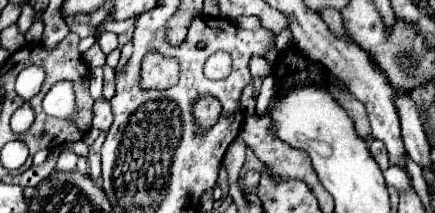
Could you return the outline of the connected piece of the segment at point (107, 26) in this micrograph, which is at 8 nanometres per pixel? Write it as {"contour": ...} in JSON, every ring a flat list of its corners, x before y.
{"contour":[[135,16,135,18,129,18,129,20,123,20,123,22,119,22,119,20,106,22,103,24,101,31,97,29,95,37,98,38,104,32,113,32,115,34,121,34,121,32,129,30,131,26,135,26,135,22,137,22,137,16]]}

